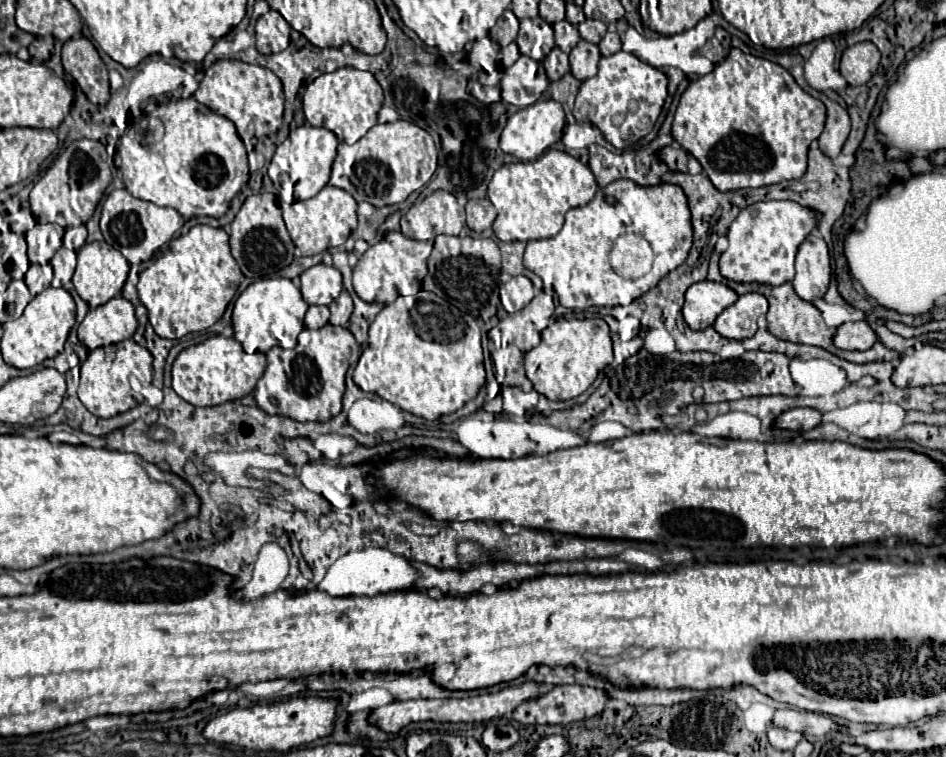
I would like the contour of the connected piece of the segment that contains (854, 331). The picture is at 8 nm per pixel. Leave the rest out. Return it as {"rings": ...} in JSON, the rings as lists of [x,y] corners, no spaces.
{"rings":[[[866,320],[846,322],[838,328],[834,336],[834,346],[842,350],[870,350],[876,342],[878,342],[878,336]]]}

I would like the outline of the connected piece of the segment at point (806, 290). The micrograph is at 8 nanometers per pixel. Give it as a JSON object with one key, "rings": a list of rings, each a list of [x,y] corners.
{"rings":[[[814,230],[796,254],[796,278],[792,280],[792,286],[802,300],[814,302],[816,298],[824,298],[830,278],[830,252],[820,232]]]}

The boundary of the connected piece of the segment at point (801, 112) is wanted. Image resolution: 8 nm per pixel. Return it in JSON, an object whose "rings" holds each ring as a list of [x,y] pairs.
{"rings":[[[731,48],[726,60],[716,64],[714,72],[690,82],[690,86],[684,90],[684,94],[680,98],[680,104],[676,108],[676,114],[674,114],[672,136],[682,148],[686,148],[686,152],[690,152],[702,164],[702,170],[710,178],[714,188],[718,188],[720,192],[732,192],[732,190],[740,190],[740,188],[762,188],[762,186],[772,186],[772,184],[778,184],[778,182],[802,178],[804,172],[806,172],[806,154],[808,154],[810,142],[820,136],[820,132],[824,128],[824,122],[826,122],[826,106],[820,100],[812,98],[808,92],[804,92],[796,84],[796,80],[790,76],[788,70],[784,70],[782,66],[778,66],[778,64],[769,60],[744,53],[738,48]]]}

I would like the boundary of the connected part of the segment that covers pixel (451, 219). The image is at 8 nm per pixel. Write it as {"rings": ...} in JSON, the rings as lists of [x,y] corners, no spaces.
{"rings":[[[436,190],[428,198],[414,202],[400,220],[404,236],[426,241],[440,234],[458,236],[464,226],[464,212],[456,198],[446,190]]]}

